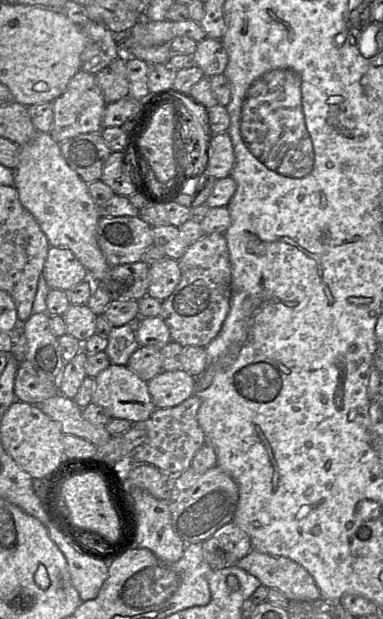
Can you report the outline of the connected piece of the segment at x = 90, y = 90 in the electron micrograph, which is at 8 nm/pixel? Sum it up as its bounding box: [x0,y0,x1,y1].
[49,70,106,143]

